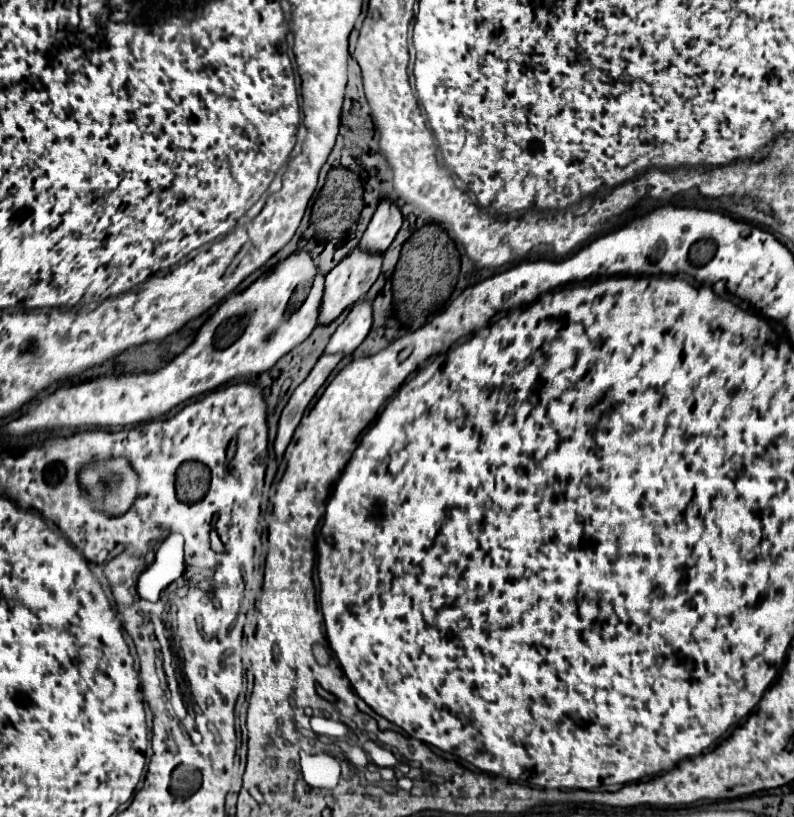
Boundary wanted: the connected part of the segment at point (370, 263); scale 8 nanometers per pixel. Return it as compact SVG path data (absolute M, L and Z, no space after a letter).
M354 248L336 268L332 268L326 274L326 286L324 286L324 300L320 304L320 324L330 324L336 320L346 308L354 306L376 282L382 268L382 256L380 254L368 254L360 248Z

